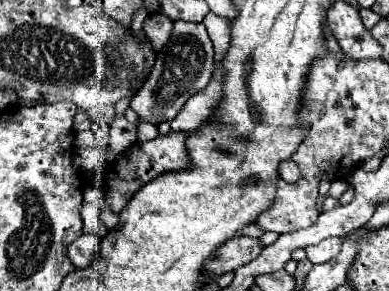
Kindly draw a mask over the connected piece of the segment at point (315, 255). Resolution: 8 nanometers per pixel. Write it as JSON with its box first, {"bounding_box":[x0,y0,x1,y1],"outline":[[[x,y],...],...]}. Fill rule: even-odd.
{"bounding_box":[305,238,341,264],"outline":[[[327,238],[315,246],[307,246],[305,252],[307,252],[307,258],[313,262],[313,264],[323,264],[323,262],[329,262],[331,258],[335,258],[341,250],[341,238]]]}

